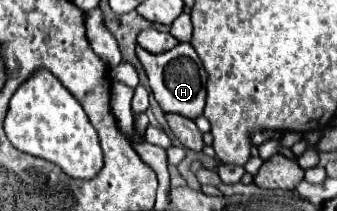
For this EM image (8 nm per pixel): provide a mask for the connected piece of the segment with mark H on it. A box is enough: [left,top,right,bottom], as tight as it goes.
[136,43,206,119]

